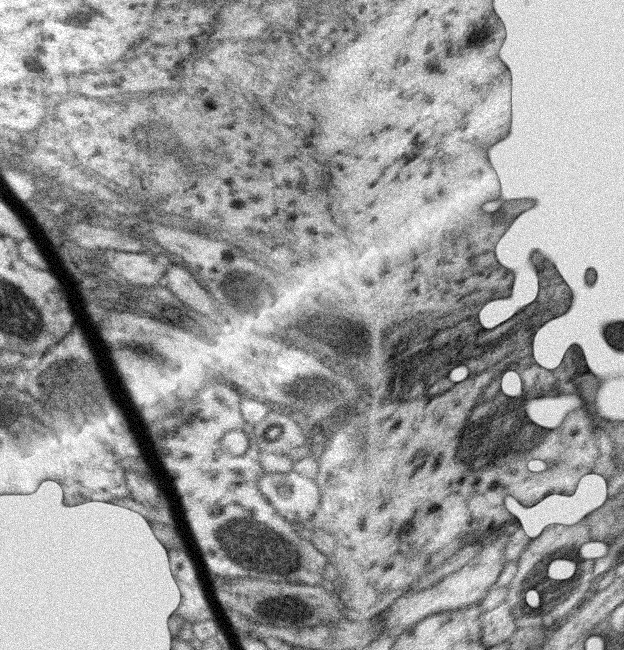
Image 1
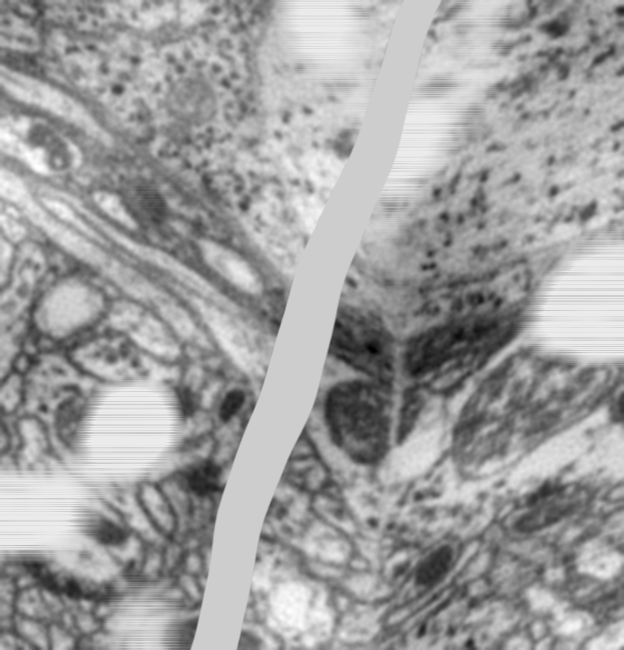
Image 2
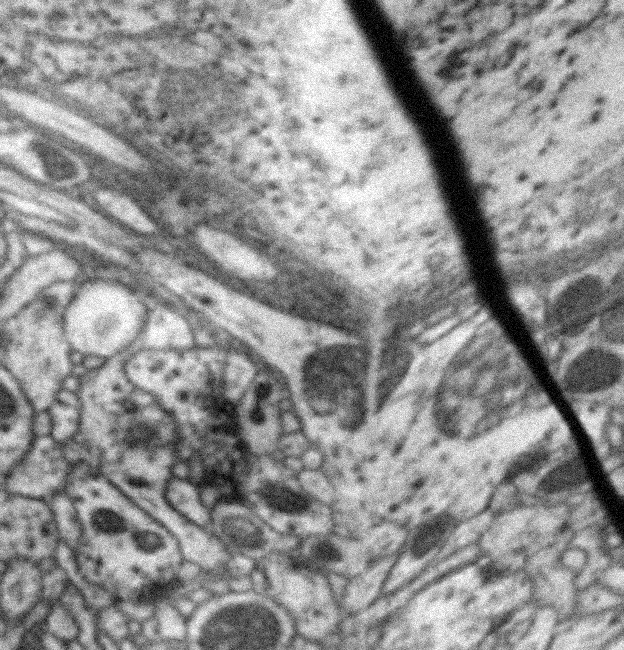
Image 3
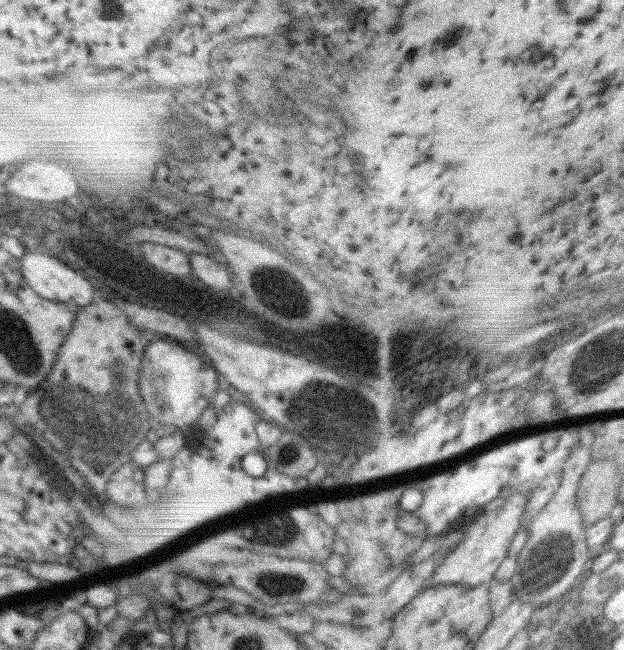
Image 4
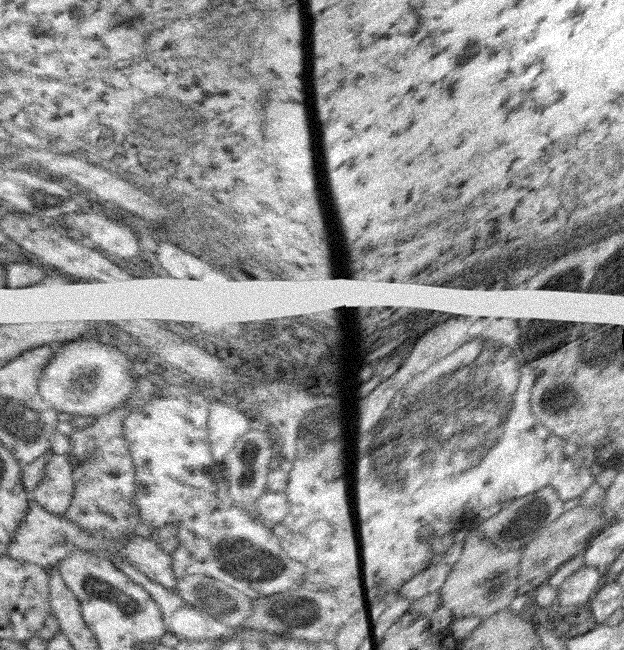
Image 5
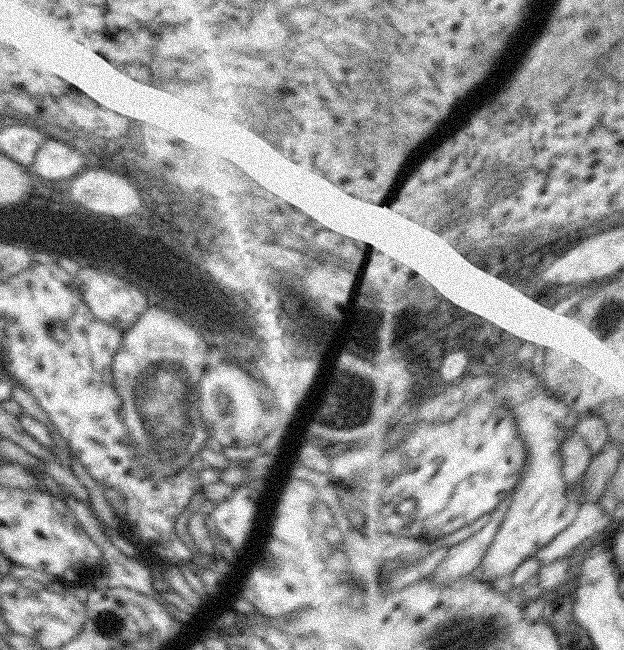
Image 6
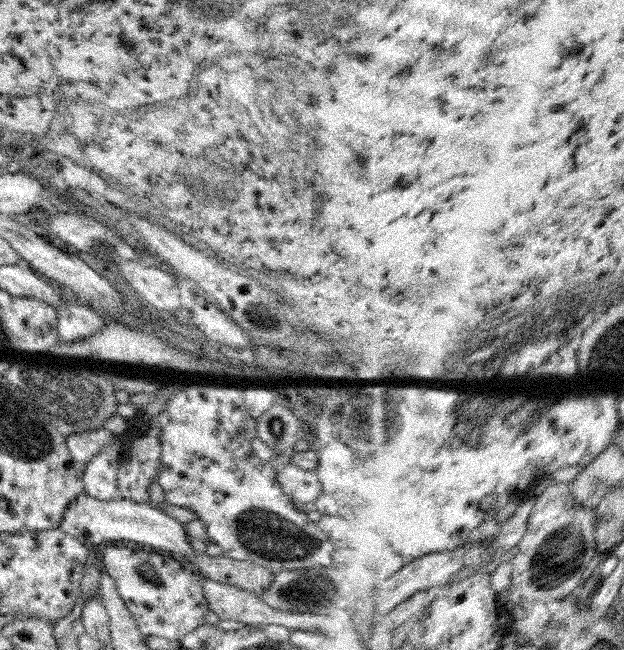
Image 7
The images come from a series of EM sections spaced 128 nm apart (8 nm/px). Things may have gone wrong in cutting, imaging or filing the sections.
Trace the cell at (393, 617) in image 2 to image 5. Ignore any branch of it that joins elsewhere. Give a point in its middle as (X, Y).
(435, 580)

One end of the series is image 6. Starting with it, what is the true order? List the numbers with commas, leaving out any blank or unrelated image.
6, 4, 1, 7, 5, 3, 2

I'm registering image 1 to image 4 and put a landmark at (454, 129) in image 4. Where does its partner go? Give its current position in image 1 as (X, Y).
(440, 127)

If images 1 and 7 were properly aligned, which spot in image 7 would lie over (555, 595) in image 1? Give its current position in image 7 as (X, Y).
(561, 572)

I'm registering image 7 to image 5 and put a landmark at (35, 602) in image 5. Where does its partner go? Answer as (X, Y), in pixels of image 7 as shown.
(69, 580)

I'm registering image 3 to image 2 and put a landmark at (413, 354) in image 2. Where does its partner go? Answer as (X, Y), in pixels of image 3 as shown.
(393, 314)

